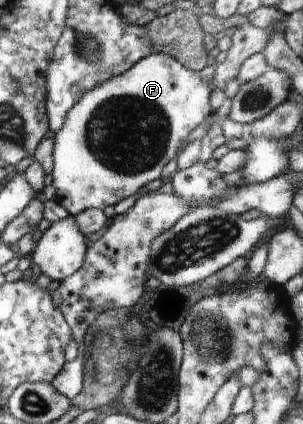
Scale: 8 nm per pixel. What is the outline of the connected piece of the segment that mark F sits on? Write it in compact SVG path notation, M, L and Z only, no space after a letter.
M249 22L239 25L234 32L227 57L223 63L218 64L211 78L205 78L200 71L193 72L185 68L168 54L150 53L123 74L112 76L103 84L87 91L71 108L63 126L55 134L50 134L54 137L52 185L56 188L56 201L69 215L115 205L127 196L139 195L145 184L161 178L163 166L180 153L179 147L189 133L213 113L211 92L217 88L224 90L227 80L238 75L243 61L262 52L270 33Z

